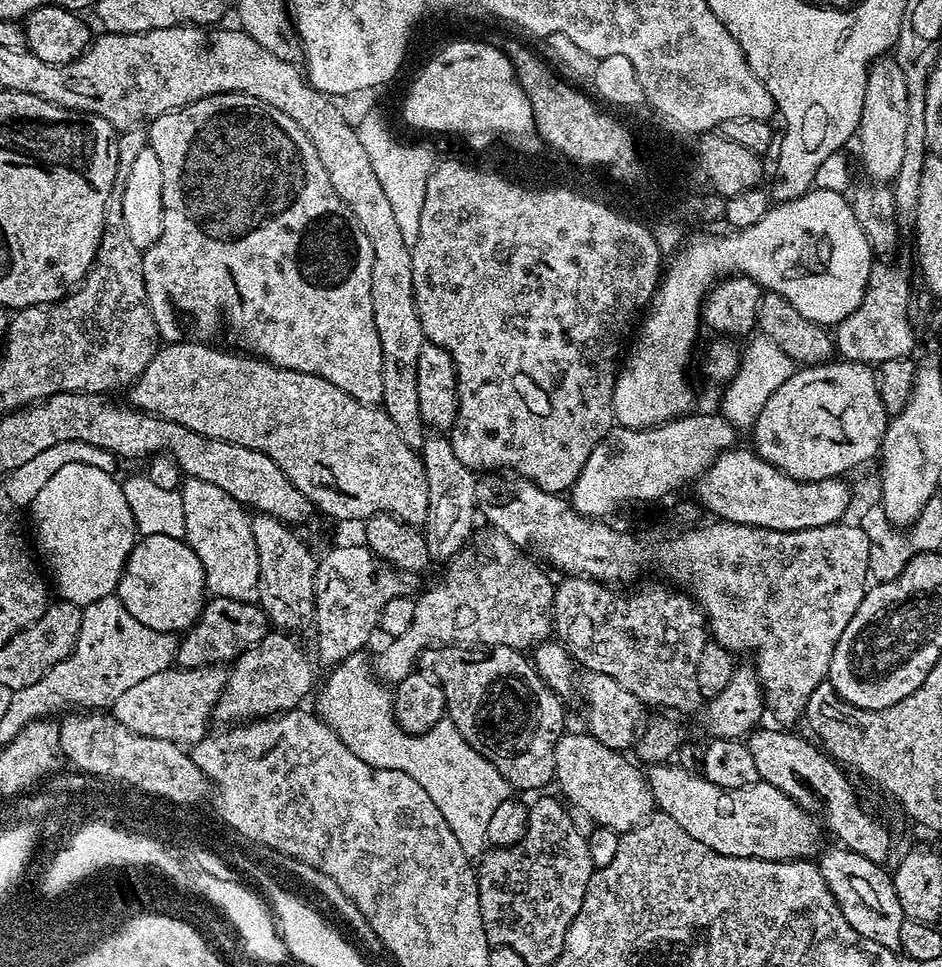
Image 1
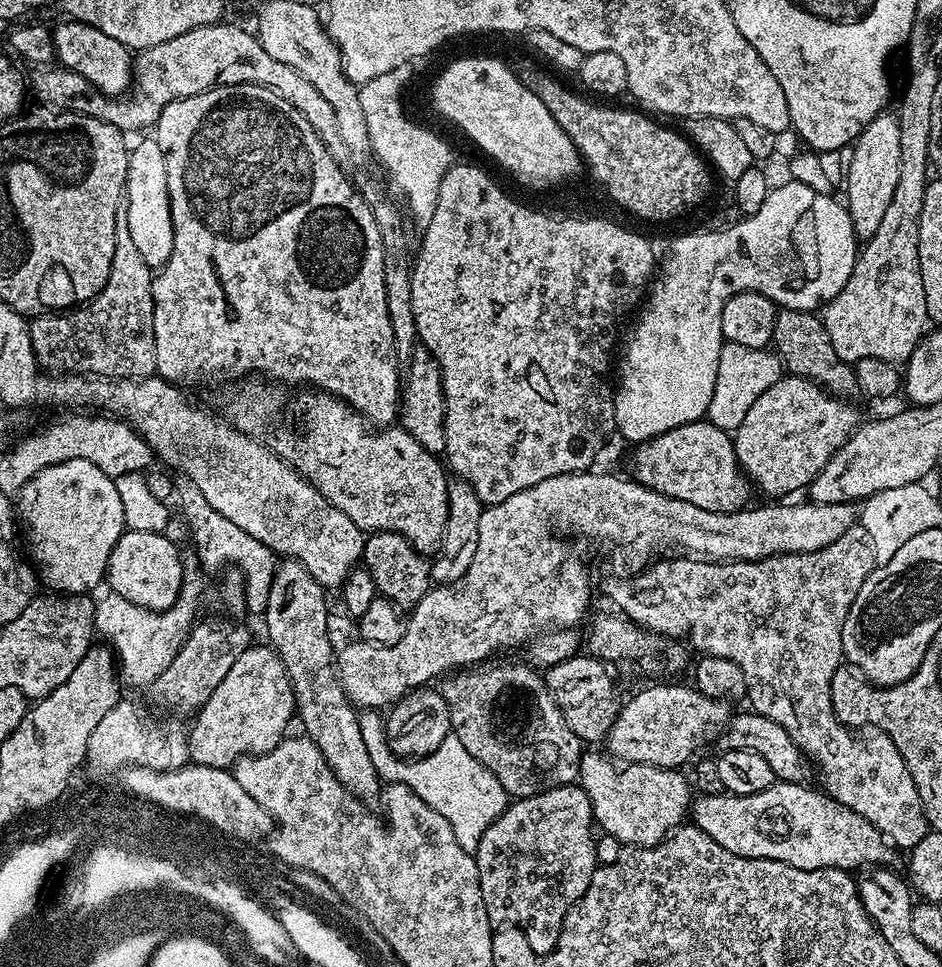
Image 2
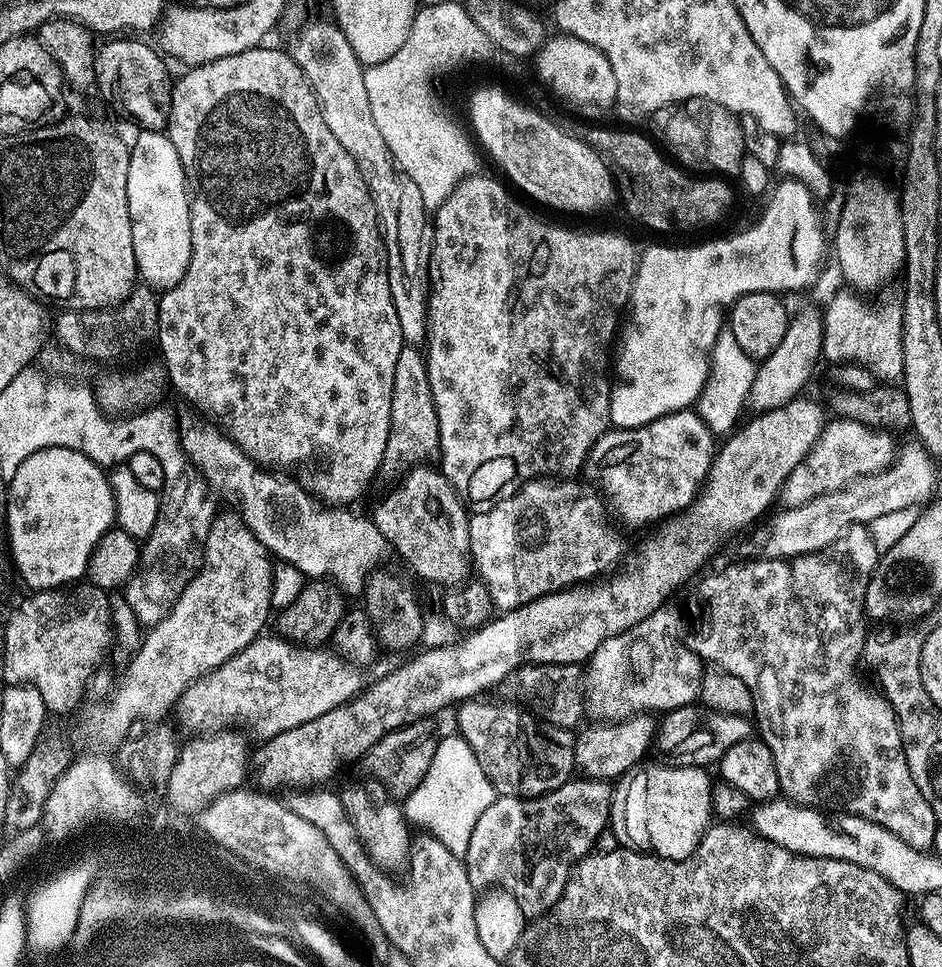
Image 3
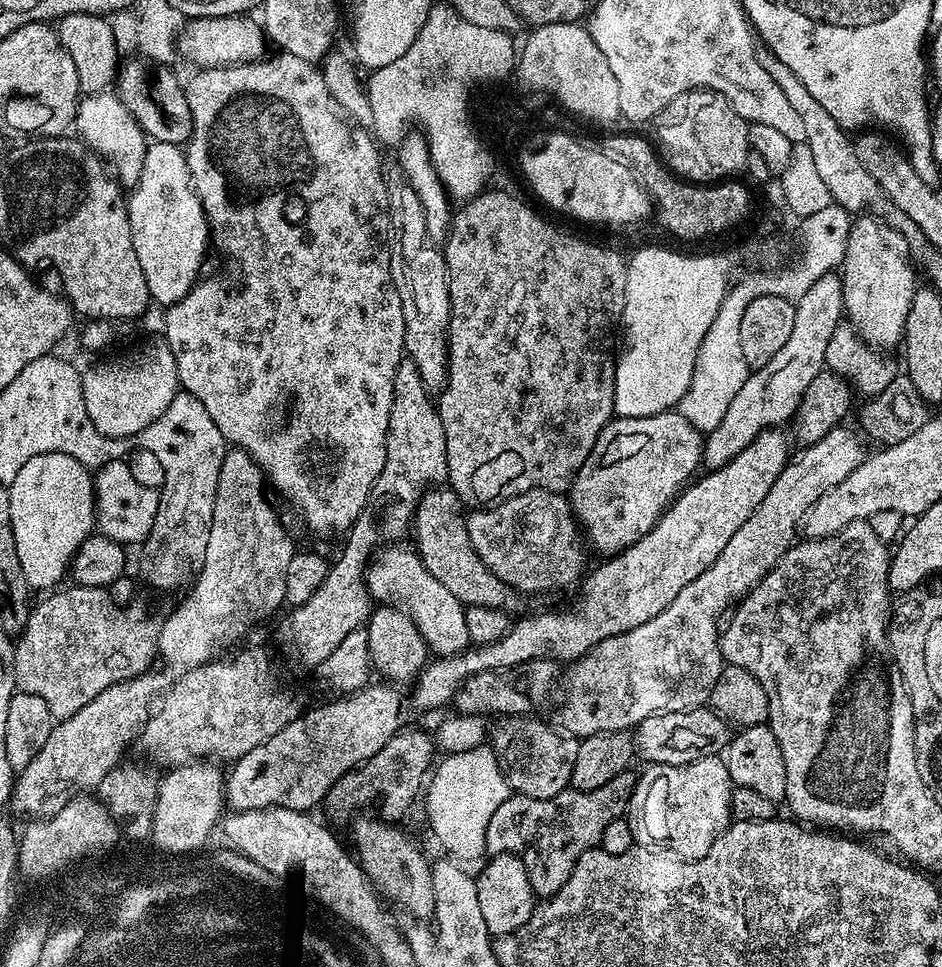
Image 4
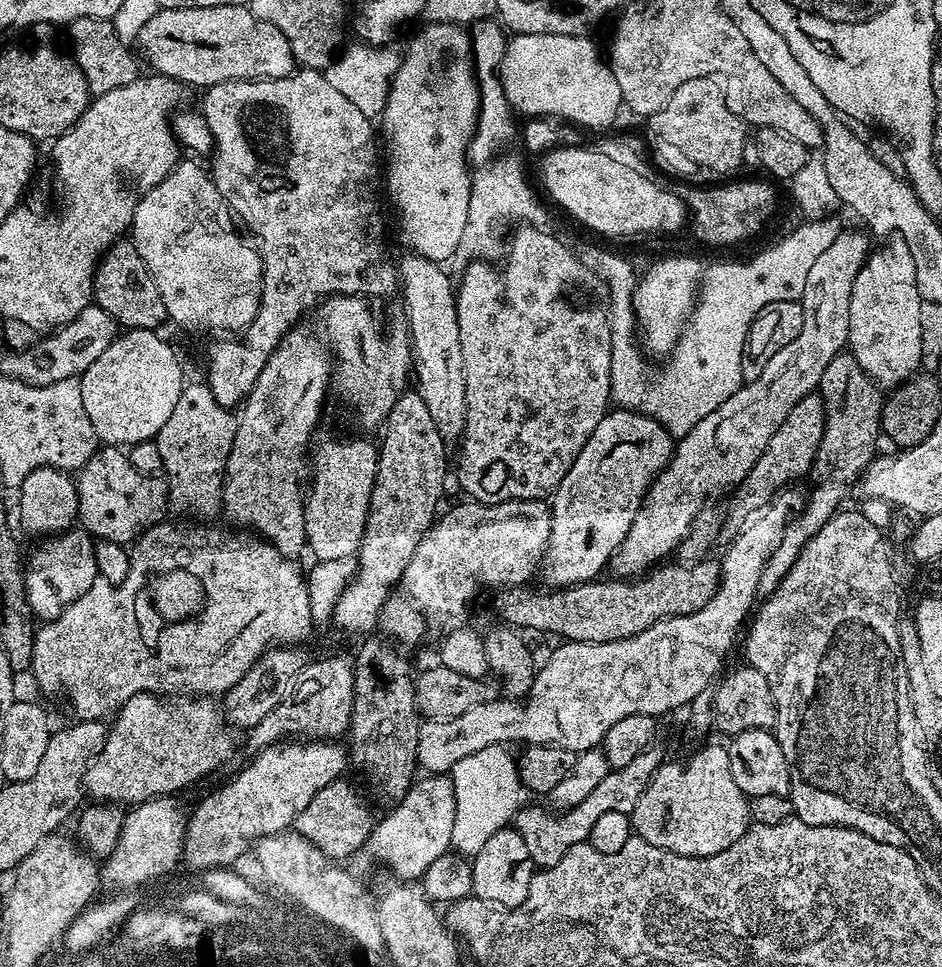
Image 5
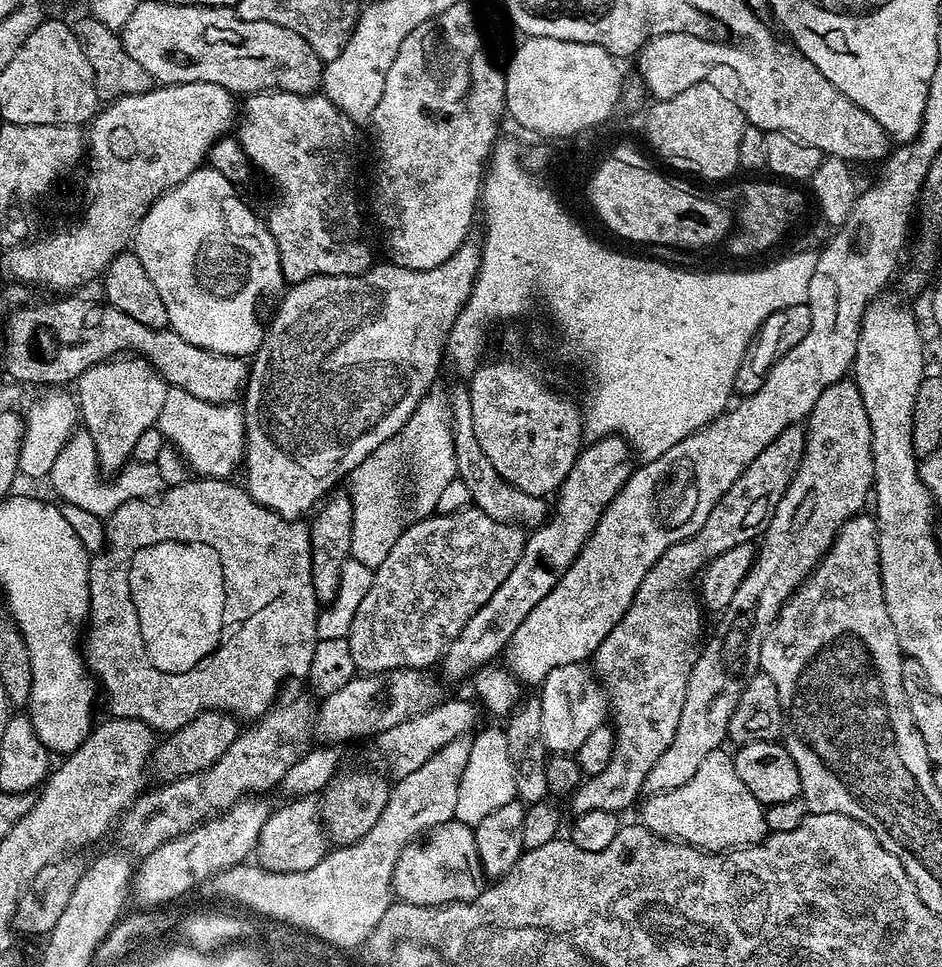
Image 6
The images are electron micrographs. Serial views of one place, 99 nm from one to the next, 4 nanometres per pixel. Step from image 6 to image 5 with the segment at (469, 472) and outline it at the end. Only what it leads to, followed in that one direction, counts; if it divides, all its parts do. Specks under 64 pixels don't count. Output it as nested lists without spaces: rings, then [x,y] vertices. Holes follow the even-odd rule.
[[[409,251],[407,255],[398,260],[398,280],[402,285],[402,292],[404,288],[404,306],[408,314],[406,327],[412,342],[414,361],[414,384],[422,402],[426,402],[430,410],[430,418],[434,418],[438,434],[442,434],[445,445],[452,446],[463,437],[466,426],[466,374],[462,366],[462,338],[458,338],[456,288],[454,280],[440,269],[443,267],[437,261],[419,256],[414,251]]]

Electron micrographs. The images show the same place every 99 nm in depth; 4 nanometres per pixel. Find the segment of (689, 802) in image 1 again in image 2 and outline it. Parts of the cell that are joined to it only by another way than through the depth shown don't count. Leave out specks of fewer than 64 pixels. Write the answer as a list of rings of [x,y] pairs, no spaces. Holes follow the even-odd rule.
[[[777,782],[770,785],[766,790],[758,790],[758,794],[750,794],[749,796],[733,796],[731,794],[721,794],[719,796],[697,795],[690,805],[690,820],[696,827],[701,828],[706,835],[714,838],[714,842],[718,842],[718,846],[722,846],[722,850],[730,850],[730,854],[738,854],[742,858],[766,858],[767,860],[786,862],[798,870],[822,870],[823,868],[842,868],[845,870],[860,868],[859,870],[864,870],[869,866],[888,866],[893,863],[891,861],[892,852],[894,853],[893,845],[889,843],[886,837],[874,825],[866,822],[866,818],[862,818],[862,814],[854,814],[854,810],[842,806],[842,802],[838,802],[835,796],[829,796],[827,792],[819,787],[808,787],[807,783],[786,784]]]

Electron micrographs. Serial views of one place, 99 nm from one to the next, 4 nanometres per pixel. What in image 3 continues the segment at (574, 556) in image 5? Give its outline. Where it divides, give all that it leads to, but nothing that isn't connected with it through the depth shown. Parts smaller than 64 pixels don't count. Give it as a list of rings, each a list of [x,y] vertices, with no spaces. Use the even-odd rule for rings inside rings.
[[[695,410],[671,412],[637,428],[609,427],[608,431],[602,434],[602,438],[594,442],[590,454],[584,459],[582,472],[597,484],[595,487],[605,497],[612,496],[612,504],[616,507],[617,514],[630,527],[640,528],[643,524],[660,519],[663,521],[688,508],[699,496],[700,489],[708,478],[708,471],[712,469],[717,451],[717,437],[712,435],[704,419]]]

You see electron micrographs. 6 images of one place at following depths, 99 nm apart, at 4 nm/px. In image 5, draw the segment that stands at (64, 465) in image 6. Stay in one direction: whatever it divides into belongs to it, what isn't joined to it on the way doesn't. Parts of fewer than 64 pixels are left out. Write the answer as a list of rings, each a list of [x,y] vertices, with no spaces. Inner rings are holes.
[[[103,445],[78,470],[76,493],[79,496],[77,519],[89,535],[116,543],[131,543],[149,524],[144,521],[144,504],[152,512],[154,522],[161,519],[163,508],[169,507],[168,481],[151,475],[144,488],[144,474],[134,468],[127,453],[115,445]]]

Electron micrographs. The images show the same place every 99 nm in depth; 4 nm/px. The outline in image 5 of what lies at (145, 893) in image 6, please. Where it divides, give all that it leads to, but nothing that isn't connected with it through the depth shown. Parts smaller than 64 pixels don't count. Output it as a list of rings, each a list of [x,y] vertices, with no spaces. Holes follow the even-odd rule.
[[[315,738],[307,742],[272,744],[269,748],[259,749],[253,756],[256,757],[233,780],[226,781],[217,792],[210,793],[193,812],[191,809],[188,829],[184,833],[183,854],[183,859],[186,864],[188,860],[190,867],[205,870],[235,865],[235,860],[263,836],[291,829],[298,814],[306,810],[310,798],[314,798],[322,786],[330,786],[330,782],[341,779],[345,775],[344,767],[350,764],[350,756],[343,743]]]

